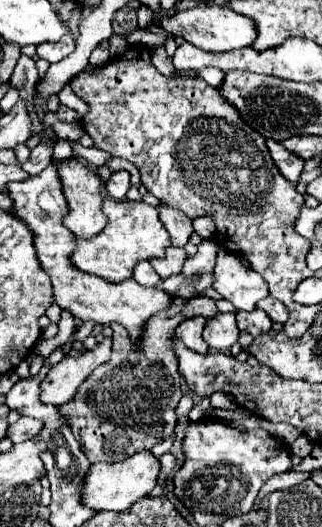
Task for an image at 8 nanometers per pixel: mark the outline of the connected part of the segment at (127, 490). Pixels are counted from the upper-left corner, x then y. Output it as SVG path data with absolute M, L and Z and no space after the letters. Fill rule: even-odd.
M139 451L137 455L121 461L121 463L93 463L83 477L81 503L93 511L125 511L137 499L147 497L157 485L159 461L151 455L151 451Z

